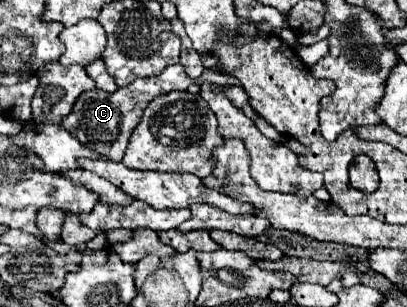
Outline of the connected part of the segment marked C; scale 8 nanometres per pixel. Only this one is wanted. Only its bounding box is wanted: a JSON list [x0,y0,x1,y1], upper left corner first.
[61,63,193,161]

